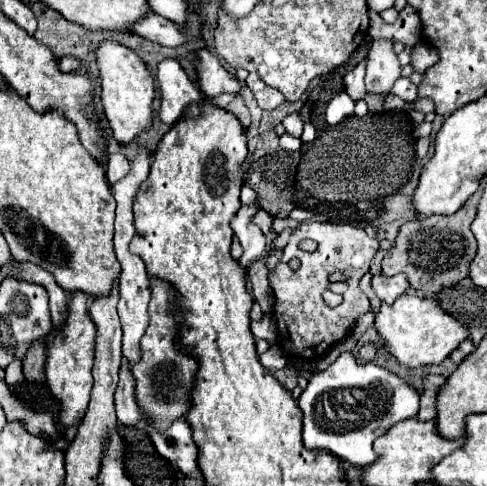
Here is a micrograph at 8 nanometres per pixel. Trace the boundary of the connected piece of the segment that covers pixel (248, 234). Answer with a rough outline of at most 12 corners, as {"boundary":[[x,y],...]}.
{"boundary":[[260,204],[240,206],[240,244],[238,260],[248,268],[266,254],[266,242],[252,216]]}

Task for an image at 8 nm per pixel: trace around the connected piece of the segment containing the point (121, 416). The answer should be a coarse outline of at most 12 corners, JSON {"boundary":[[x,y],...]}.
{"boundary":[[130,364],[120,368],[114,394],[118,422],[138,426],[142,412],[134,400]]}

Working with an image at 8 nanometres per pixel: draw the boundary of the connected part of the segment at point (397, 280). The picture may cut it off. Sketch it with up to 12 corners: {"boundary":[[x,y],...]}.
{"boundary":[[404,274],[392,278],[374,276],[372,288],[382,302],[394,300],[406,292]]}

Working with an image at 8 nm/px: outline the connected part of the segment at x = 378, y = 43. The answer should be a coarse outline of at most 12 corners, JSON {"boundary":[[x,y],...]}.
{"boundary":[[372,40],[370,94],[388,94],[402,66],[392,40]]}

